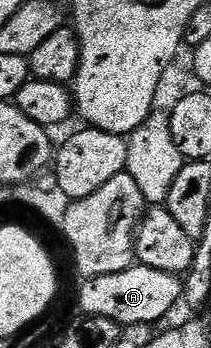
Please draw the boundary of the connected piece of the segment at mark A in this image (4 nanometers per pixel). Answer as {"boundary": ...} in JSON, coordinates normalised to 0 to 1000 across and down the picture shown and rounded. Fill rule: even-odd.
{"boundary":[[[654,756],[616,773],[555,779],[536,790],[422,796],[374,830],[374,876],[417,911],[536,917],[573,940],[687,928],[735,934],[768,908],[867,851],[872,810],[834,787],[744,779]]]}

